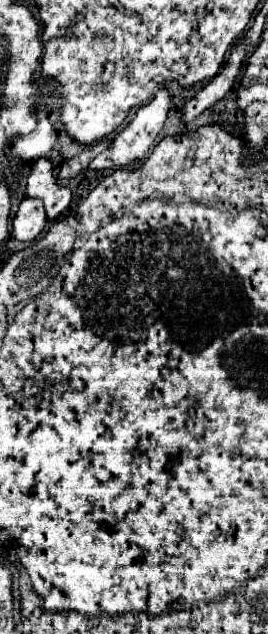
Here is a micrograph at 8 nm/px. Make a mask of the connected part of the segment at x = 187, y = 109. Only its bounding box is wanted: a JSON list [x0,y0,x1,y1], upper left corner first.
[184,44,248,122]

